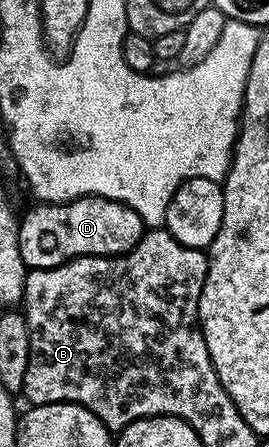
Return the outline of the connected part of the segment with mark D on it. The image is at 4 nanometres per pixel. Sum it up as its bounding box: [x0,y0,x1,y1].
[20,197,144,270]

